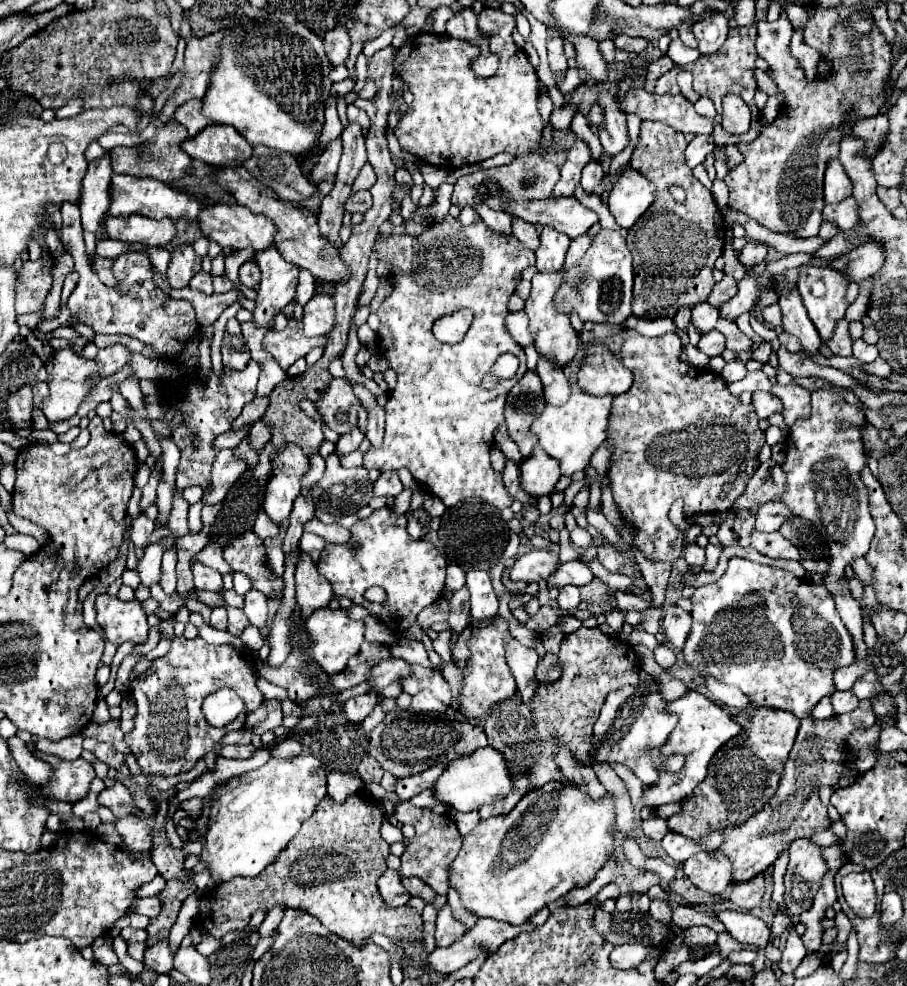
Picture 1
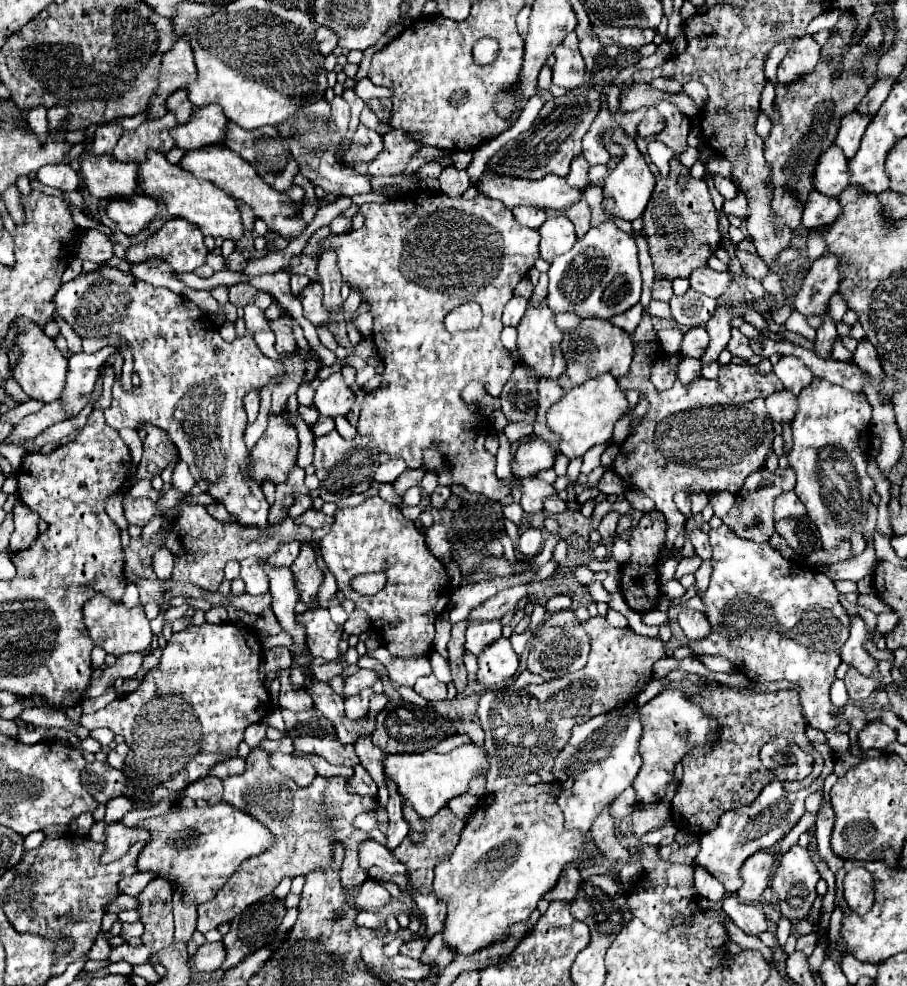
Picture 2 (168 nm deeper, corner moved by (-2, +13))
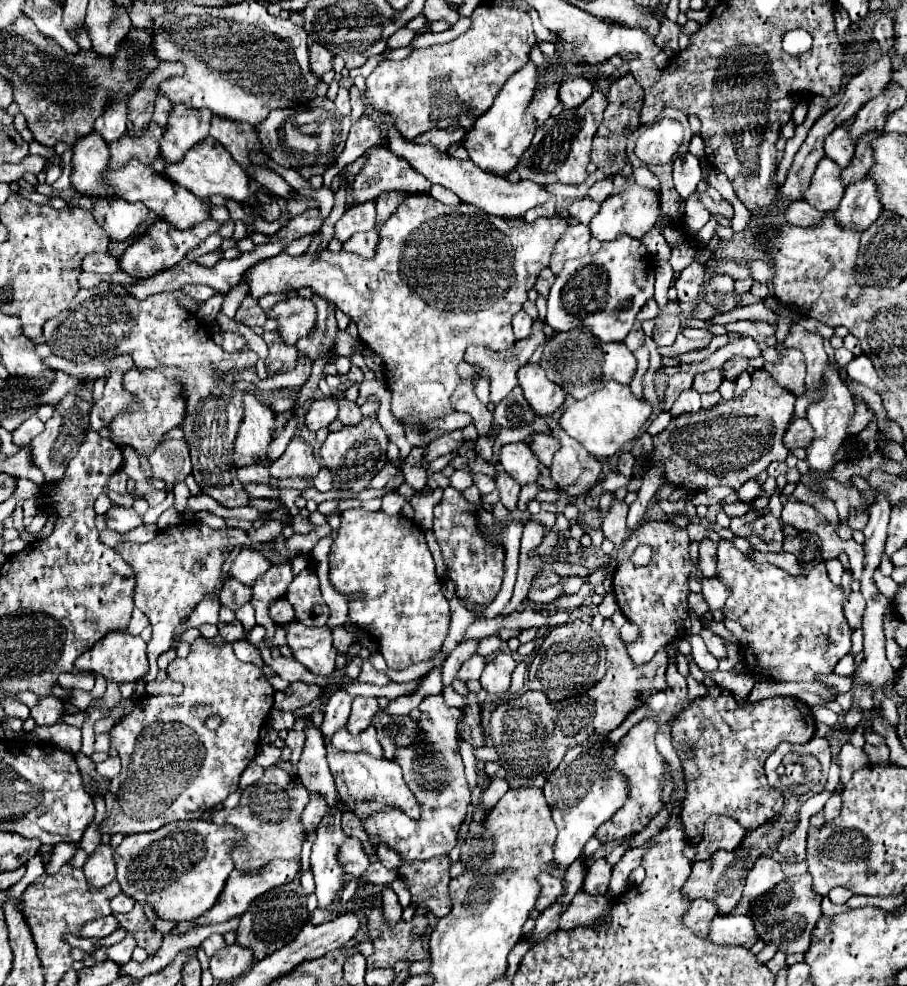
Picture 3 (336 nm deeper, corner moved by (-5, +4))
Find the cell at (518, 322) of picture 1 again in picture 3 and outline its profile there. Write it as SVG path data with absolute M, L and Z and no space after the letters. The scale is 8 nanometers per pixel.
M519 311L513 317L513 333L515 333L515 339L519 341L523 337L529 337L531 335L531 329L533 329L533 319L525 311Z

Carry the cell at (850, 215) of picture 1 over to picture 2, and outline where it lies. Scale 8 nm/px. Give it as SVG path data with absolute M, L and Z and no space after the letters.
M816 190L810 192L810 198L806 200L804 214L802 214L802 226L804 228L818 228L834 222L840 216L842 208L836 198L828 198Z

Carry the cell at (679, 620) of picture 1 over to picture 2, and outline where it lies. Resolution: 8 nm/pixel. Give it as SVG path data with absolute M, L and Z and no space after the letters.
M680 606L678 624L682 626L684 634L690 640L702 640L702 638L706 638L710 634L710 622L708 622L708 618L702 612L692 610L688 606Z

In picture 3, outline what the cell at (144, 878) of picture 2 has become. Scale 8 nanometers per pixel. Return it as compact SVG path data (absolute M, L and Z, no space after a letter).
M119 893L119 895L111 901L113 915L119 915L119 913L129 913L129 911L133 909L133 905L135 905L135 901L133 901L129 895L125 895L125 893Z

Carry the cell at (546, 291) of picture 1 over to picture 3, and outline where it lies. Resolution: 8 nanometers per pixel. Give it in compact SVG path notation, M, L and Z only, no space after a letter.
M527 363L517 373L519 385L523 389L525 399L533 407L533 411L541 417L555 413L565 401L565 391L561 385L553 383L541 363Z

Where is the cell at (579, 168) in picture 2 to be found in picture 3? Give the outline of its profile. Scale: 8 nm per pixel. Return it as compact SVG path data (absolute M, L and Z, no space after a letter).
M601 179L601 181L597 181L595 185L589 187L589 197L597 203L603 203L603 199L613 195L613 193L615 193L615 189L613 189L611 179Z

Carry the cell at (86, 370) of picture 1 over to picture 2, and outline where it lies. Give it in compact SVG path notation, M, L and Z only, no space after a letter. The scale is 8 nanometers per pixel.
M16 318L16 326L18 330L18 336L14 338L14 346L22 352L16 366L14 366L14 380L20 384L20 388L34 400L40 400L40 402L56 402L64 390L64 380L66 380L66 370L68 370L68 360L62 356L62 352L54 346L54 340L48 338L40 326L36 326L34 322L26 320L26 318Z

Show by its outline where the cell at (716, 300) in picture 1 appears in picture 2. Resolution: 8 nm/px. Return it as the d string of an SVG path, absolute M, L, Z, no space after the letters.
M708 266L693 270L688 278L690 286L710 298L718 298L726 292L726 288L732 282L732 275L729 271L716 272Z

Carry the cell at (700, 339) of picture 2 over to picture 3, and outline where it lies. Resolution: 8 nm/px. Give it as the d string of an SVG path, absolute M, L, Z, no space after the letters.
M681 371L671 375L671 379L667 381L667 389L665 389L665 401L663 401L663 409L669 411L673 401L679 397L679 393L683 389L689 389L693 385L693 375L689 371Z

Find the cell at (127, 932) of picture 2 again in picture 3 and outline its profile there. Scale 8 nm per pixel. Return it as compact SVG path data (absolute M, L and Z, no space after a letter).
M127 935L123 941L119 941L119 943L115 943L115 945L109 947L107 959L115 961L119 965L125 965L131 959L131 953L133 953L135 947L137 947L137 939L133 935Z

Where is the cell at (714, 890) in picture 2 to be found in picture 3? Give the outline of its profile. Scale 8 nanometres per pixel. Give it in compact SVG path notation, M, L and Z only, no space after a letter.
M695 899L691 909L685 913L685 925L693 927L697 935L707 935L709 933L709 923L717 915L717 905L709 899Z

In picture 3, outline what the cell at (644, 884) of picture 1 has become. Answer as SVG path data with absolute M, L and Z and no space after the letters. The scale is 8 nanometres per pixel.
M711 817L705 823L705 837L699 843L699 851L695 855L695 861L699 859L709 859L715 849L735 849L737 843L745 837L745 829L729 817Z

